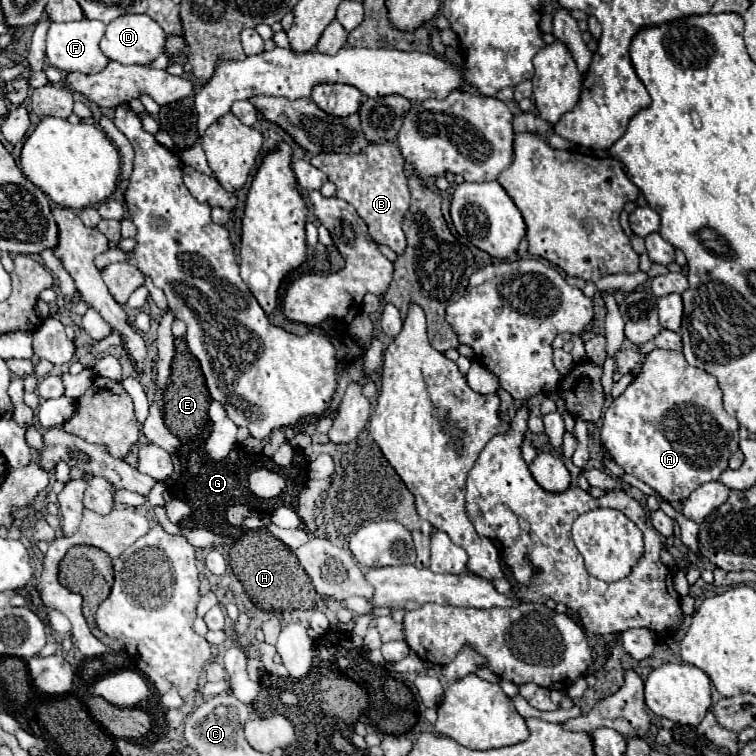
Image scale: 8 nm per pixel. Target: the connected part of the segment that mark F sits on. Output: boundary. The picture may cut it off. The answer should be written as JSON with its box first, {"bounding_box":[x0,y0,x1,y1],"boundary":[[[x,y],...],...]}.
{"bounding_box":[46,20,110,74],"boundary":[[[78,20],[78,22],[66,22],[66,24],[52,22],[46,34],[46,58],[50,66],[62,72],[82,72],[82,74],[102,72],[102,68],[106,68],[106,64],[110,62],[98,48],[98,42],[104,36],[104,30],[106,30],[106,24],[98,20]]]}

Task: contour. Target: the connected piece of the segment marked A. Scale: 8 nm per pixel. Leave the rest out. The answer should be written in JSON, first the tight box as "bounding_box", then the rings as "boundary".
{"bounding_box":[600,350,738,502],"boundary":[[[654,350],[646,356],[642,370],[636,374],[632,384],[608,406],[602,418],[600,442],[626,474],[634,474],[668,502],[682,502],[698,486],[718,480],[722,470],[726,470],[730,454],[738,450],[738,422],[724,410],[722,390],[714,376],[690,366],[682,352]]]}

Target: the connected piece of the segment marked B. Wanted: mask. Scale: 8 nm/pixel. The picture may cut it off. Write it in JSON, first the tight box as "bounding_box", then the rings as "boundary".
{"bounding_box":[310,142,410,254],"boundary":[[[394,142],[368,144],[358,154],[316,154],[310,162],[336,184],[336,196],[356,208],[360,218],[368,224],[374,242],[392,248],[396,254],[404,252],[406,236],[402,232],[402,218],[410,206],[410,192],[404,176],[404,158]]]}

